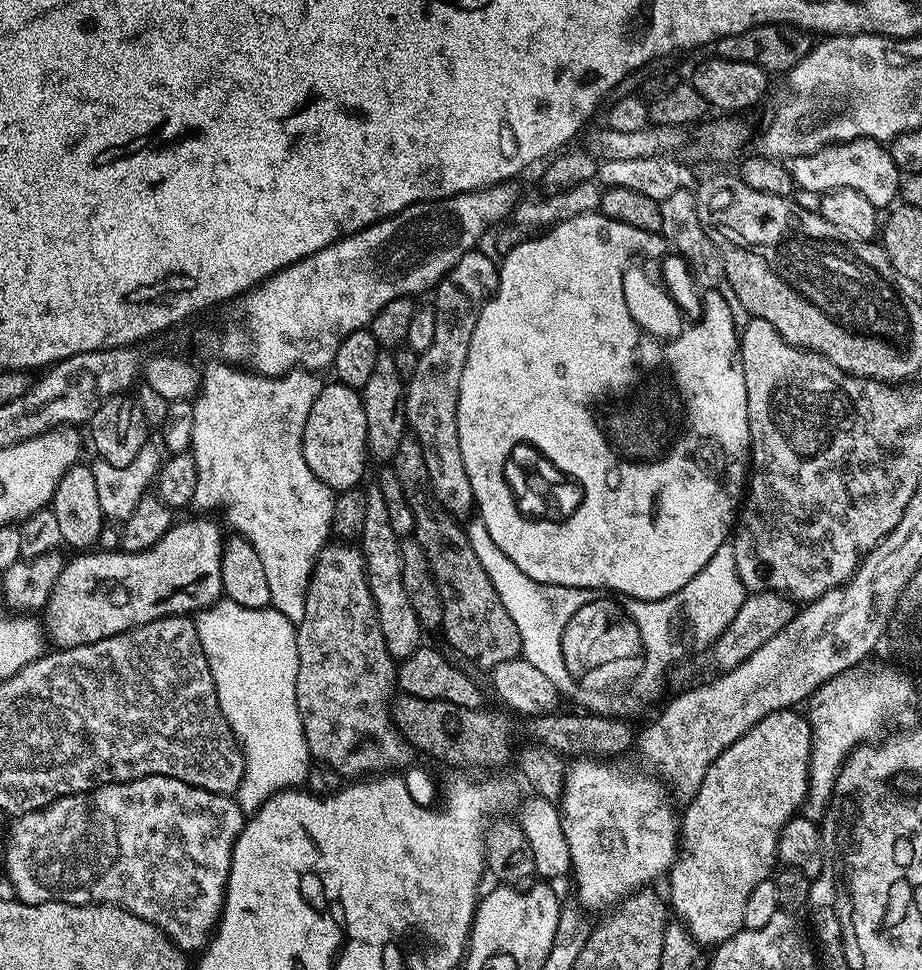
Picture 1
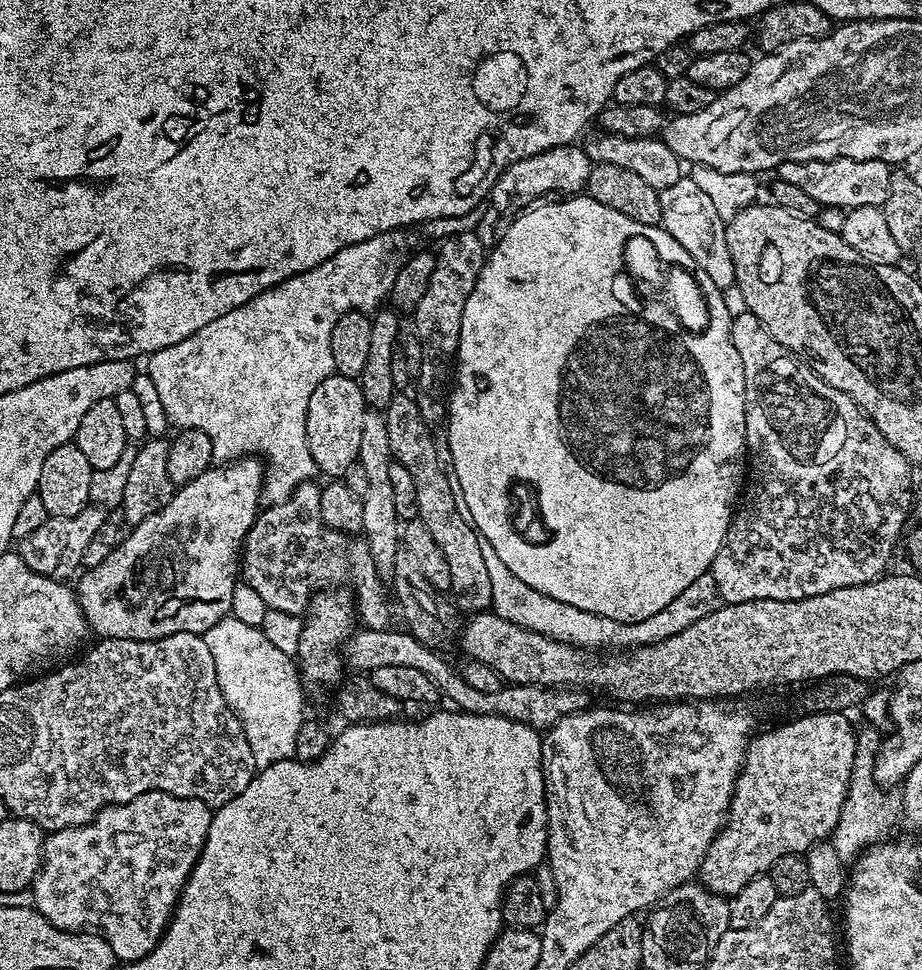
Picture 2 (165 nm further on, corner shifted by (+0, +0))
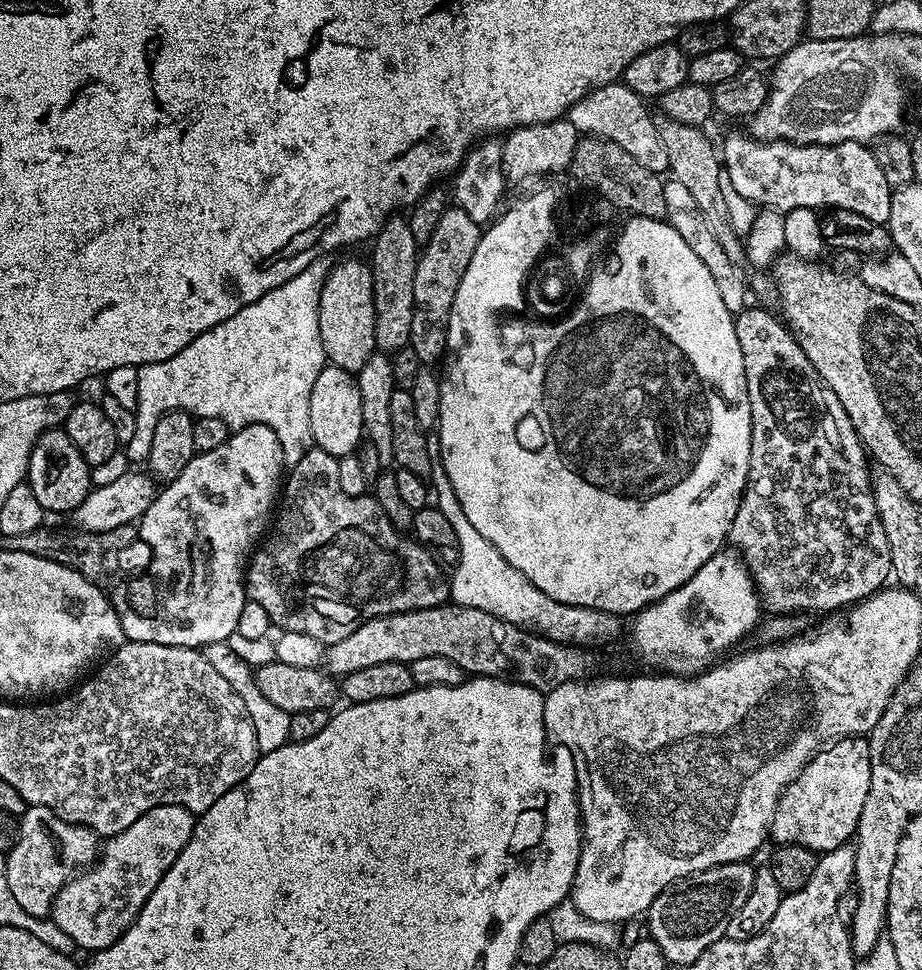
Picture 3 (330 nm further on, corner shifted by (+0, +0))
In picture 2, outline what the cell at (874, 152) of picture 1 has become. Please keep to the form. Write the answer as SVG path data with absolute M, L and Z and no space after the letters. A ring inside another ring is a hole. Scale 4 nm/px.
M807 160L806 162L782 162L778 169L779 179L793 186L802 186L810 198L823 207L840 207L845 210L858 206L881 207L886 202L893 169L881 160Z

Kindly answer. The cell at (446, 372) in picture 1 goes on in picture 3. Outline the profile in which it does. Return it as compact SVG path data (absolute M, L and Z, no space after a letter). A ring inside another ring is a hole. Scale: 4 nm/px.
M448 206L438 221L428 244L419 249L414 270L414 322L410 322L409 345L412 346L421 365L435 365L443 357L448 346L448 323L454 306L454 294L458 294L458 282L474 258L474 250L480 241L481 225L466 214L466 210Z

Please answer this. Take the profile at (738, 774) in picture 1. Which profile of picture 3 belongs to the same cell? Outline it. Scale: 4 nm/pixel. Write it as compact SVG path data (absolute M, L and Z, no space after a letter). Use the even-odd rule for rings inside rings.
M847 736L823 748L780 795L770 829L777 845L797 844L823 854L845 847L855 837L862 806L870 794L870 746L862 736Z

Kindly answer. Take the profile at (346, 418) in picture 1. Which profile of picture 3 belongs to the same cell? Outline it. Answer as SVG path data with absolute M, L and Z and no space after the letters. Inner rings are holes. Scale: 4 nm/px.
M325 366L310 390L310 430L315 447L337 458L353 455L365 439L362 422L362 394L353 373Z

